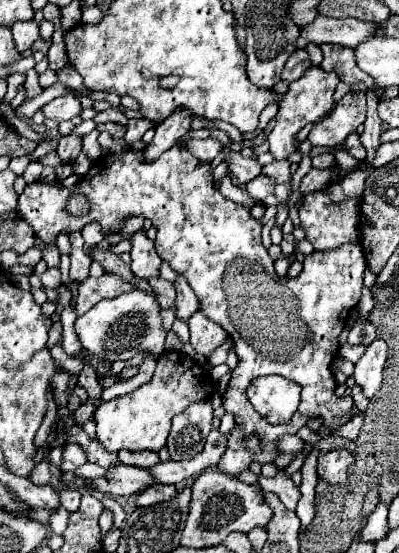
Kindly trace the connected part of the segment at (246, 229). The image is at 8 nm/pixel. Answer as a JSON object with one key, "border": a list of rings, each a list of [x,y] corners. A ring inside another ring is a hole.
{"border":[[[175,145],[169,151],[165,151],[159,159],[147,163],[139,151],[127,151],[123,155],[103,155],[99,157],[89,173],[81,177],[81,181],[65,189],[59,183],[31,183],[25,187],[25,191],[19,195],[19,207],[17,211],[23,215],[23,219],[35,229],[37,237],[43,241],[55,241],[55,237],[61,231],[77,231],[83,229],[85,223],[91,223],[93,219],[101,223],[103,233],[115,233],[121,227],[121,219],[125,215],[145,215],[153,221],[157,227],[157,239],[155,249],[161,259],[165,259],[175,271],[183,273],[195,291],[201,311],[211,321],[219,323],[229,337],[233,339],[235,353],[239,357],[237,367],[231,371],[229,387],[223,395],[223,409],[235,417],[235,427],[227,437],[227,449],[217,463],[217,469],[225,475],[239,475],[243,471],[249,471],[249,465],[253,461],[265,465],[273,463],[281,451],[277,449],[279,439],[285,435],[295,435],[301,427],[309,423],[311,417],[321,419],[321,425],[327,427],[331,433],[335,433],[339,427],[351,421],[353,411],[353,397],[335,395],[337,381],[331,371],[331,363],[337,357],[337,337],[343,331],[343,323],[347,321],[349,311],[359,303],[361,297],[361,285],[363,285],[363,271],[365,271],[365,253],[359,245],[347,245],[339,247],[335,251],[315,251],[305,257],[303,271],[295,277],[279,277],[273,269],[273,259],[269,257],[267,249],[261,245],[261,221],[253,219],[249,209],[229,201],[219,193],[215,187],[209,163],[201,163],[195,159],[187,147]],[[73,193],[83,193],[89,199],[89,213],[73,217],[67,209],[63,209],[63,201],[69,199]],[[277,373],[285,379],[291,379],[301,385],[301,405],[297,413],[291,417],[285,425],[269,425],[249,403],[245,389],[249,381],[261,375]]]}

